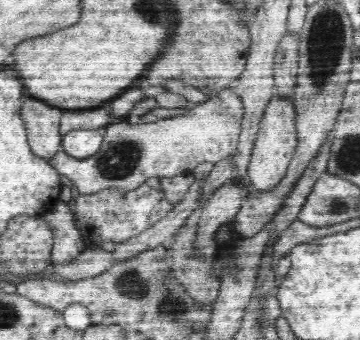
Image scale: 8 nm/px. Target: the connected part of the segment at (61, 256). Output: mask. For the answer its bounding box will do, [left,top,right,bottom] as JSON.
[43,200,84,265]

